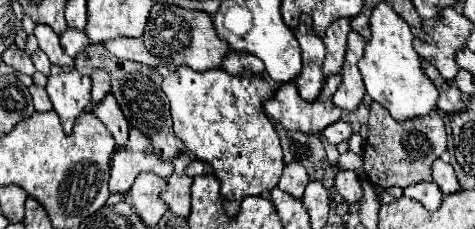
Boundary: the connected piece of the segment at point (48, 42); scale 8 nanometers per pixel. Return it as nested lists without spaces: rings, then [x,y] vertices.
[[[35,24],[35,36],[39,40],[39,48],[49,56],[51,64],[59,64],[63,68],[73,66],[73,58],[67,56],[59,44],[59,36],[47,24]]]

